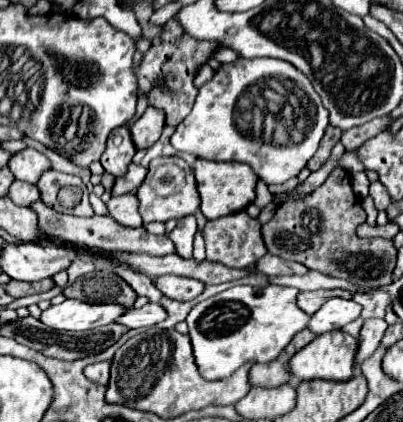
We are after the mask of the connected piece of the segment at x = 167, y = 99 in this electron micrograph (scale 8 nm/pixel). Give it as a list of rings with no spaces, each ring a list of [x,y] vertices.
[[[171,18],[165,24],[163,36],[153,40],[153,48],[143,56],[141,68],[135,70],[139,78],[139,90],[147,94],[151,106],[165,110],[169,126],[177,126],[191,112],[195,96],[197,96],[197,88],[193,86],[195,70],[207,62],[207,58],[211,56],[215,48],[217,48],[215,42],[195,40],[189,34],[185,34],[179,22]]]

